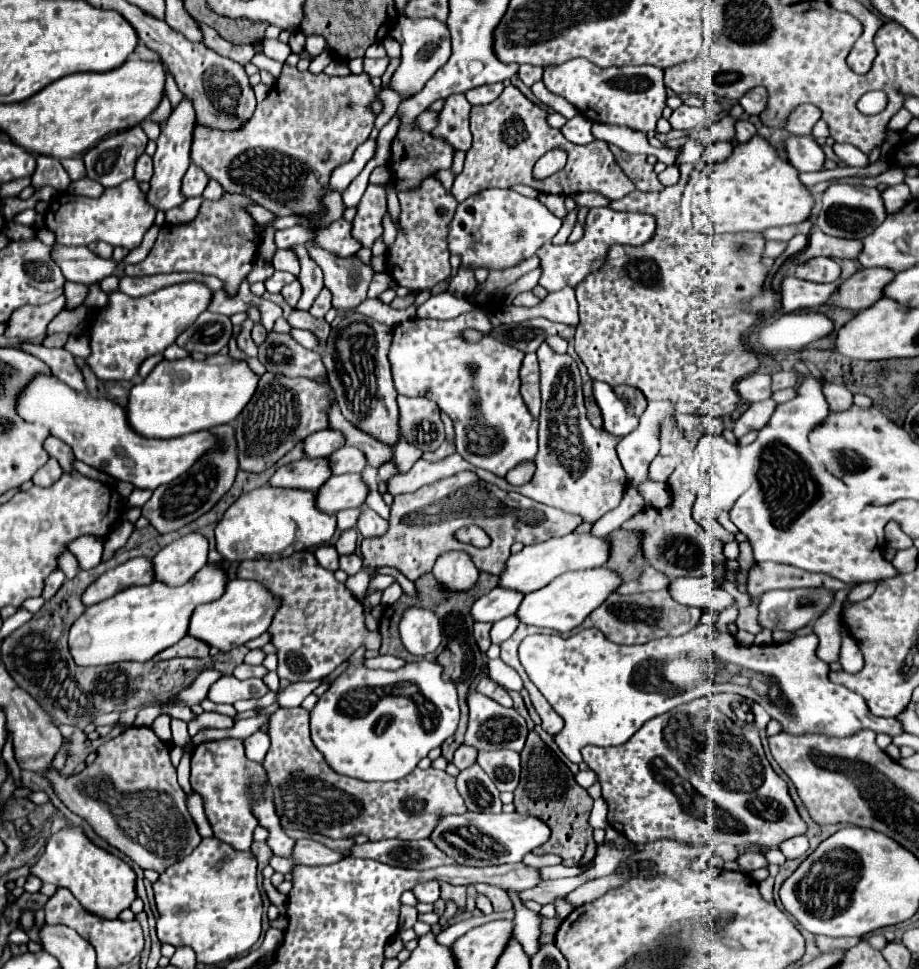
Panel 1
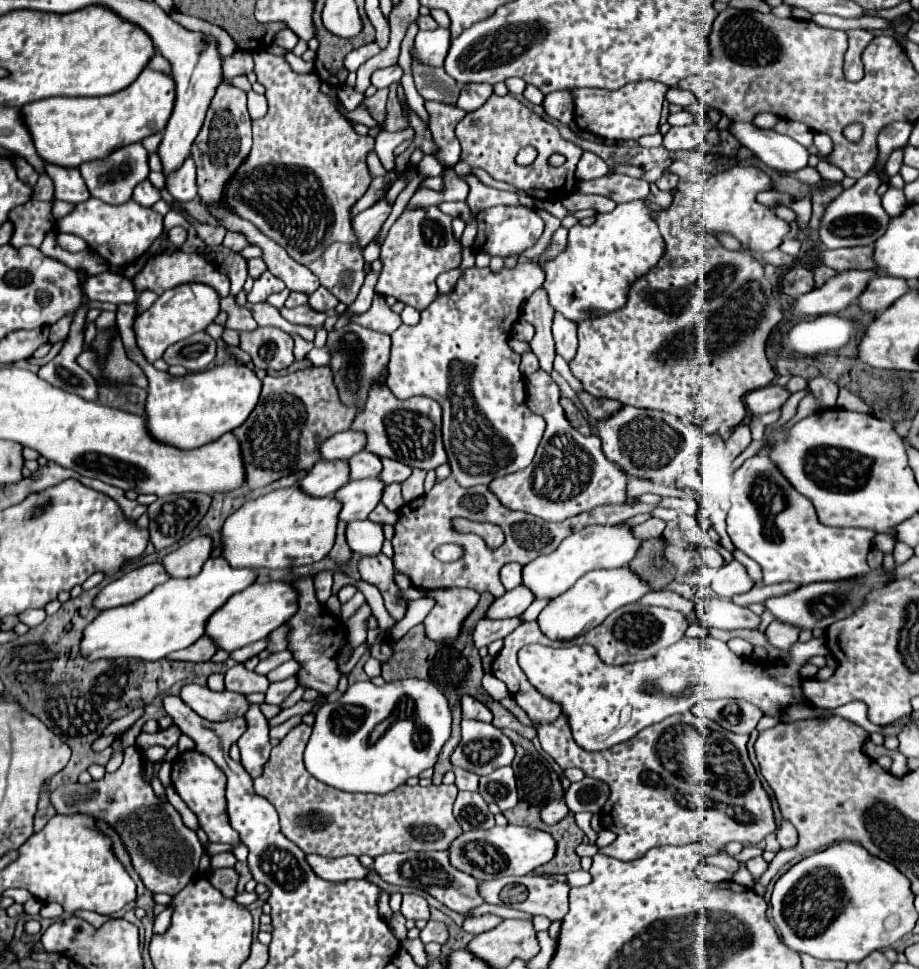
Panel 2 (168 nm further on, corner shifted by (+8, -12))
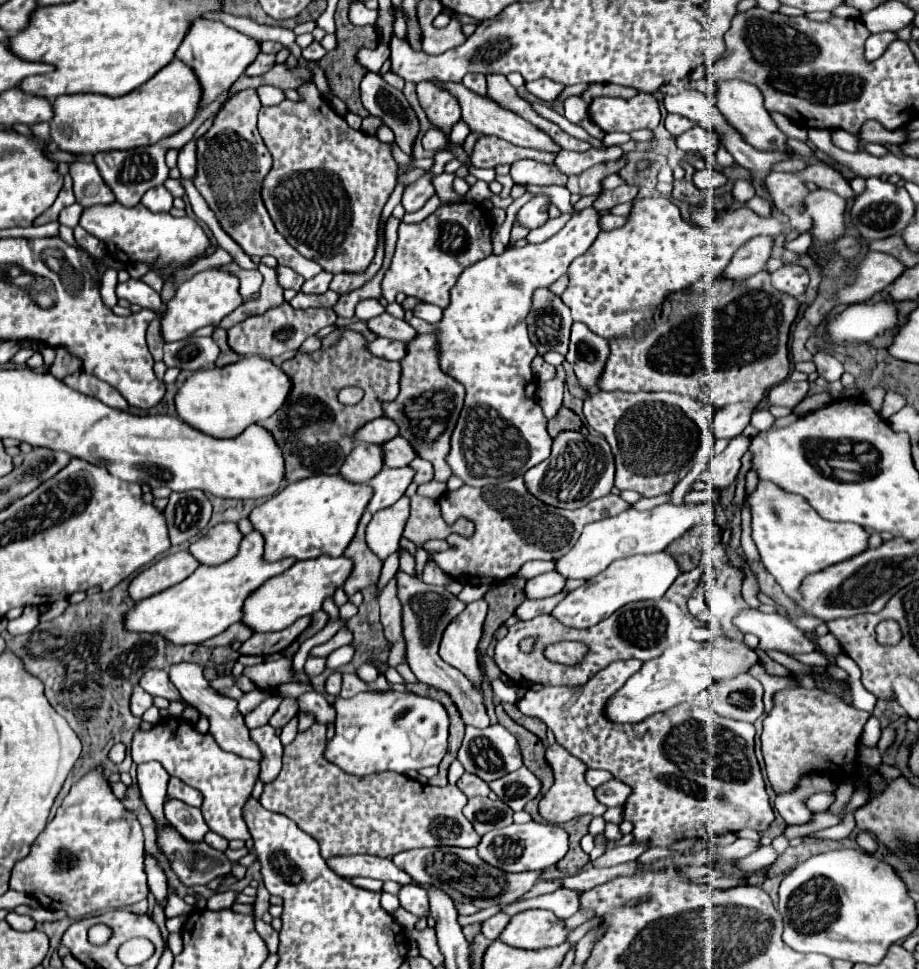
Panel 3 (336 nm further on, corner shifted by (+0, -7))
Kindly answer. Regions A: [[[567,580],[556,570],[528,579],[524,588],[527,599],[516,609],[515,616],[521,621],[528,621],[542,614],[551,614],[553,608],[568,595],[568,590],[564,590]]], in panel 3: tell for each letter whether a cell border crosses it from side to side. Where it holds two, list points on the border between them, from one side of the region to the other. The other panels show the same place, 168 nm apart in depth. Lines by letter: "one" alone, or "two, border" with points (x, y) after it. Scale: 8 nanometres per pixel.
A: two, border (563, 590), (561, 589), (551, 596), (527, 599)

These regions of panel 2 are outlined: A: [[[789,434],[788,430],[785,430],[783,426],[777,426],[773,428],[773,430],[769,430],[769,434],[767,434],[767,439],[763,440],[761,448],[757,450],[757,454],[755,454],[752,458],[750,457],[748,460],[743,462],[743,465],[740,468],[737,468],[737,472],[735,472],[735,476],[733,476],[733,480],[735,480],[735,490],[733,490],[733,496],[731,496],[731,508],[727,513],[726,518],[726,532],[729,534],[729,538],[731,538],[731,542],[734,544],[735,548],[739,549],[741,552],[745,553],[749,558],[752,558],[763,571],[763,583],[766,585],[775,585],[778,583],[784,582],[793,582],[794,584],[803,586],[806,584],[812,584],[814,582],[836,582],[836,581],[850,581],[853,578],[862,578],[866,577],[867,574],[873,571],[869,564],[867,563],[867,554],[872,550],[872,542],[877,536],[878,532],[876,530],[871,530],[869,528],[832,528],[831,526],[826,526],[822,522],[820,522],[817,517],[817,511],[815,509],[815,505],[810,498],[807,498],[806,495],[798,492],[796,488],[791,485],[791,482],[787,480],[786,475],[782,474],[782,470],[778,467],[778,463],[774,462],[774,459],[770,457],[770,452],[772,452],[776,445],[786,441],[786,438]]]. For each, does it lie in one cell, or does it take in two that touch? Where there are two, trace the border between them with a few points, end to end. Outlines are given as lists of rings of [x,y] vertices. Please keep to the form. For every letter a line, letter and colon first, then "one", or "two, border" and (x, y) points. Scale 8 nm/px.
A: one

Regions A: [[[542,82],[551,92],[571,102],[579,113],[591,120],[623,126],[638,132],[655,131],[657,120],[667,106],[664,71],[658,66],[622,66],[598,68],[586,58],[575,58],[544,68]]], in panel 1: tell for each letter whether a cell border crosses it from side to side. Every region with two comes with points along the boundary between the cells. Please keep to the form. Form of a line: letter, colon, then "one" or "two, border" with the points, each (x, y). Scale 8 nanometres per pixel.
A: one

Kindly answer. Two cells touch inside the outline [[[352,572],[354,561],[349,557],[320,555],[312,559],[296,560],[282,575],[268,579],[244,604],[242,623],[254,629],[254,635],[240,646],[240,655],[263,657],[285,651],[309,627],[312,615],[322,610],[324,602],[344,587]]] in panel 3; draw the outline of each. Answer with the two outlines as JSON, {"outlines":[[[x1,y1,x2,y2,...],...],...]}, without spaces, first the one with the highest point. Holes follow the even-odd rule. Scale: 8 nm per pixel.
{"outlines":[[[320,555,312,559,296,560,282,575,268,579,262,588,247,598,242,623,254,629,256,633,286,629,300,617,312,616,322,610,324,602,333,598,335,593,344,587,352,572,354,561,347,556]],[[312,616,300,617,290,627,278,632,256,633,243,642,238,649,240,655,259,655,260,657,285,651,295,643,299,635,312,623]]]}

